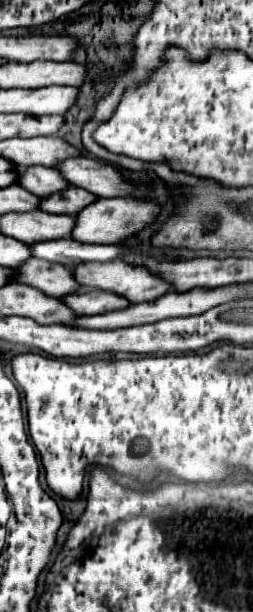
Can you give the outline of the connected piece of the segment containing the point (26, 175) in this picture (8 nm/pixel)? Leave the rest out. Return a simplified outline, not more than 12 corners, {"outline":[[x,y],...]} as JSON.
{"outline":[[54,167],[18,169],[18,185],[36,197],[70,183]]}

